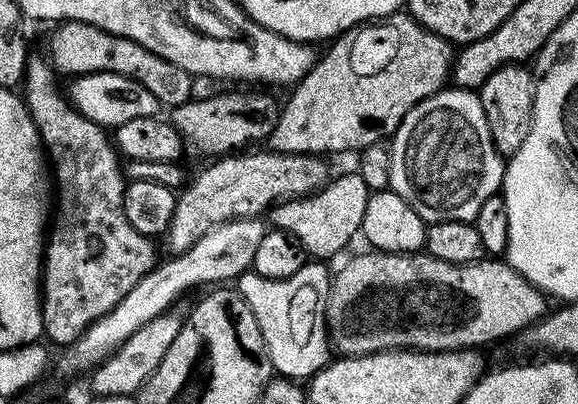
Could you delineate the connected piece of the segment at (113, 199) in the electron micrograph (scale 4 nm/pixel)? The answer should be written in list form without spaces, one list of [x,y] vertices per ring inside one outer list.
[[[30,59],[25,66],[23,99],[29,116],[41,135],[43,151],[51,165],[55,181],[55,215],[47,232],[43,253],[43,299],[41,317],[43,332],[60,346],[74,344],[90,326],[103,318],[116,304],[159,263],[157,248],[152,239],[135,230],[123,214],[123,198],[127,183],[122,175],[122,161],[110,133],[100,124],[83,118],[72,107],[66,93],[57,89],[58,73],[44,59]]]

